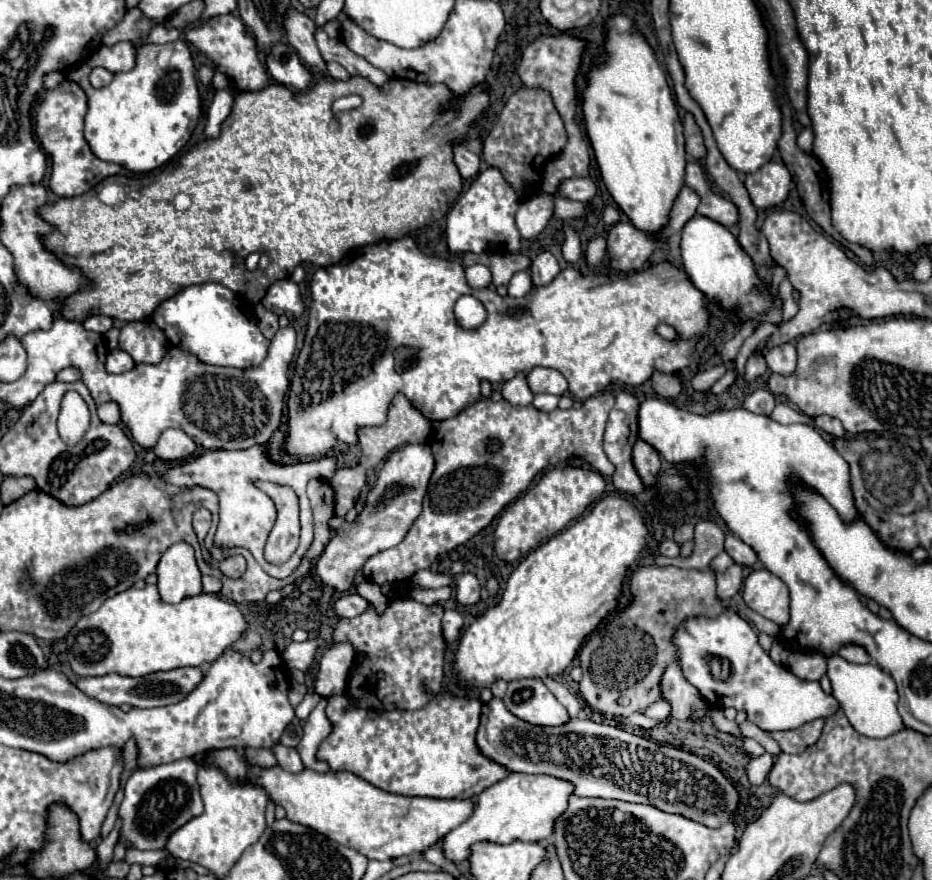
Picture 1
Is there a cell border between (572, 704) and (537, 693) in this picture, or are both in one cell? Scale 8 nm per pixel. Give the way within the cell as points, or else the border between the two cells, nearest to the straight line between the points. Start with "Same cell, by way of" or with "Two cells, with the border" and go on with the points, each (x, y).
Two cells, with the border (541, 679), (546, 688), (554, 694), (556, 700), (566, 708), (571, 718)

